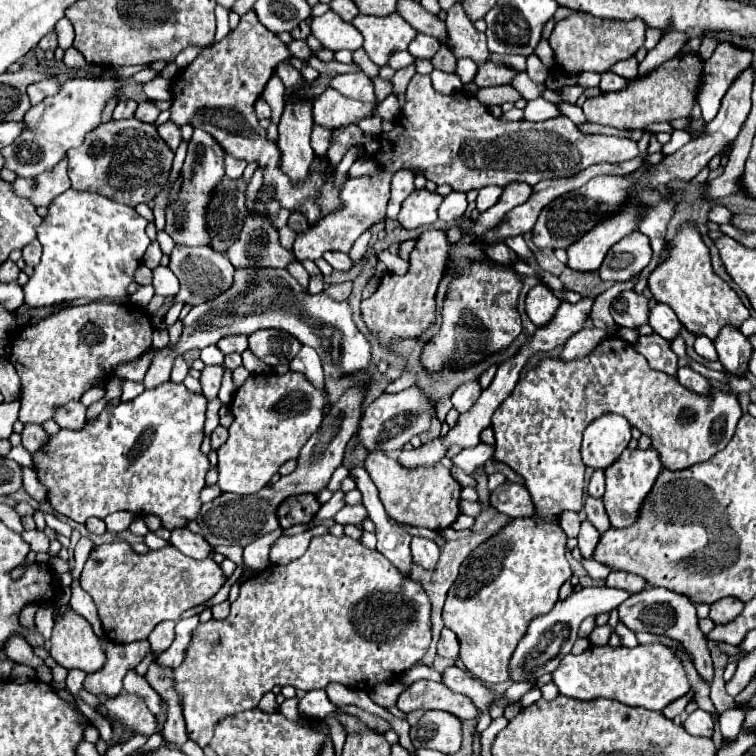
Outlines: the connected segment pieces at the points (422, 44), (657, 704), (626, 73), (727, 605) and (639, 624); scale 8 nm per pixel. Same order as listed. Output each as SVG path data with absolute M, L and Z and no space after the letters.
M418 34L408 46L408 52L414 58L432 58L436 54L436 50L438 50L438 40L424 36L424 34Z
M638 644L636 648L590 646L578 656L568 654L552 676L560 694L568 698L584 702L612 698L626 706L642 706L648 710L662 710L690 690L680 656L662 644Z
M632 56L632 58L626 58L626 60L620 60L616 62L610 72L618 74L618 76L624 76L624 78L636 78L638 76L638 60Z
M722 598L722 602L710 604L710 620L714 624L728 624L742 612L742 608L744 604L736 598Z
M644 588L638 594L632 594L626 602L618 606L618 622L622 622L628 630L632 632L650 632L650 634L662 634L668 638L674 638L684 644L688 652L694 656L694 668L698 670L698 676L706 682L712 684L714 678L714 668L712 668L712 656L706 646L706 638L702 636L698 628L698 616L696 616L696 606L690 602L690 598L670 592L666 588Z

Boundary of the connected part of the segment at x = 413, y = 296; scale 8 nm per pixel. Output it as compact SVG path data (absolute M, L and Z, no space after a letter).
M426 230L424 234L420 234L414 250L410 252L408 274L404 276L386 274L378 290L368 300L362 302L362 320L380 342L388 344L388 342L398 342L402 338L416 338L426 328L434 326L434 320L436 320L434 294L444 274L448 250L450 250L450 244L446 242L446 232Z

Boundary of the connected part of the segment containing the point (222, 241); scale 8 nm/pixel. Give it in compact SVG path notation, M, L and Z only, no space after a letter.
M224 176L212 190L206 206L206 228L210 234L210 248L226 254L238 240L246 218L244 194L238 192L236 180Z

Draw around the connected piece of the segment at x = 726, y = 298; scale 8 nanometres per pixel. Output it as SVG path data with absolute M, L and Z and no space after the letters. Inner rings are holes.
M686 224L668 246L668 258L648 278L648 288L654 300L668 304L688 332L696 336L708 336L712 342L724 326L740 328L742 322L750 316L748 308L742 304L738 294L714 274L710 264L710 252L696 228L692 224Z

